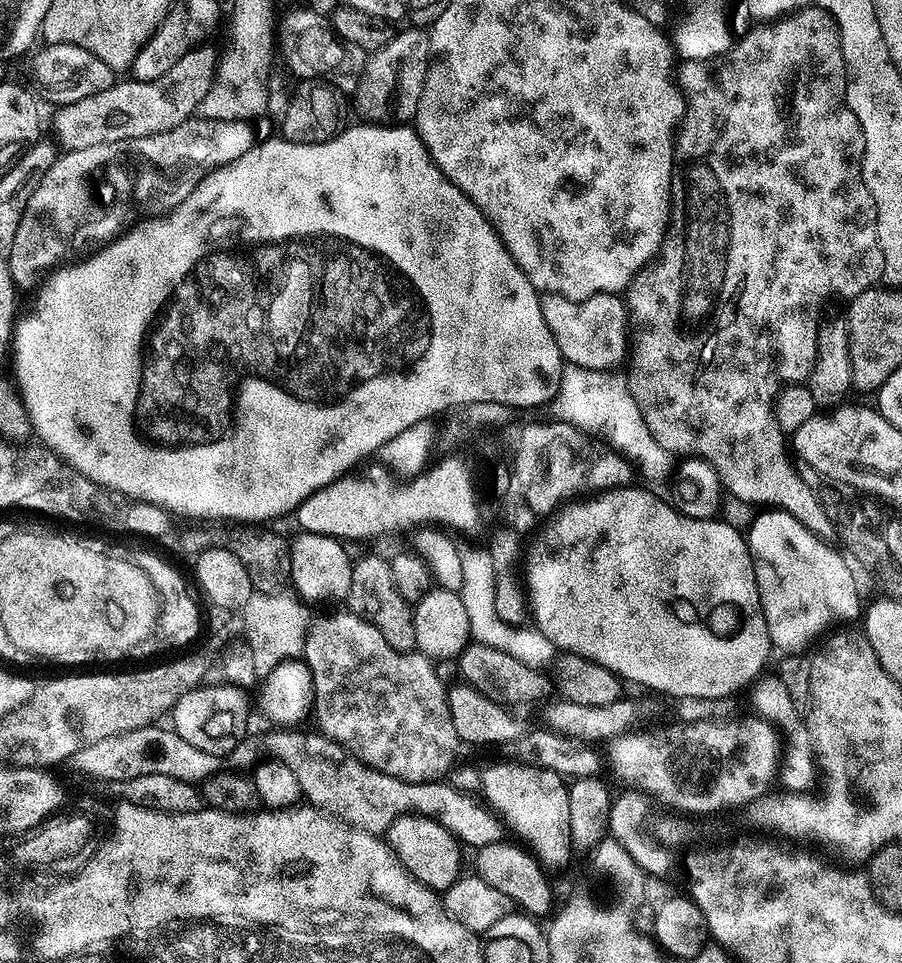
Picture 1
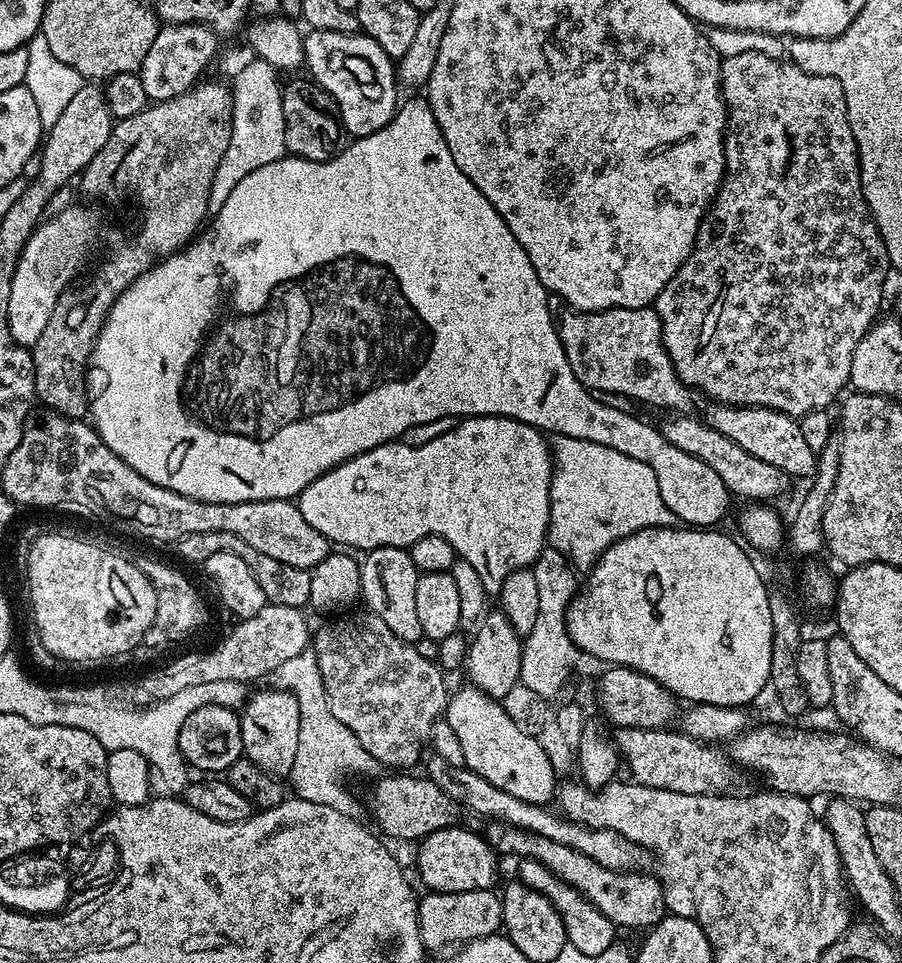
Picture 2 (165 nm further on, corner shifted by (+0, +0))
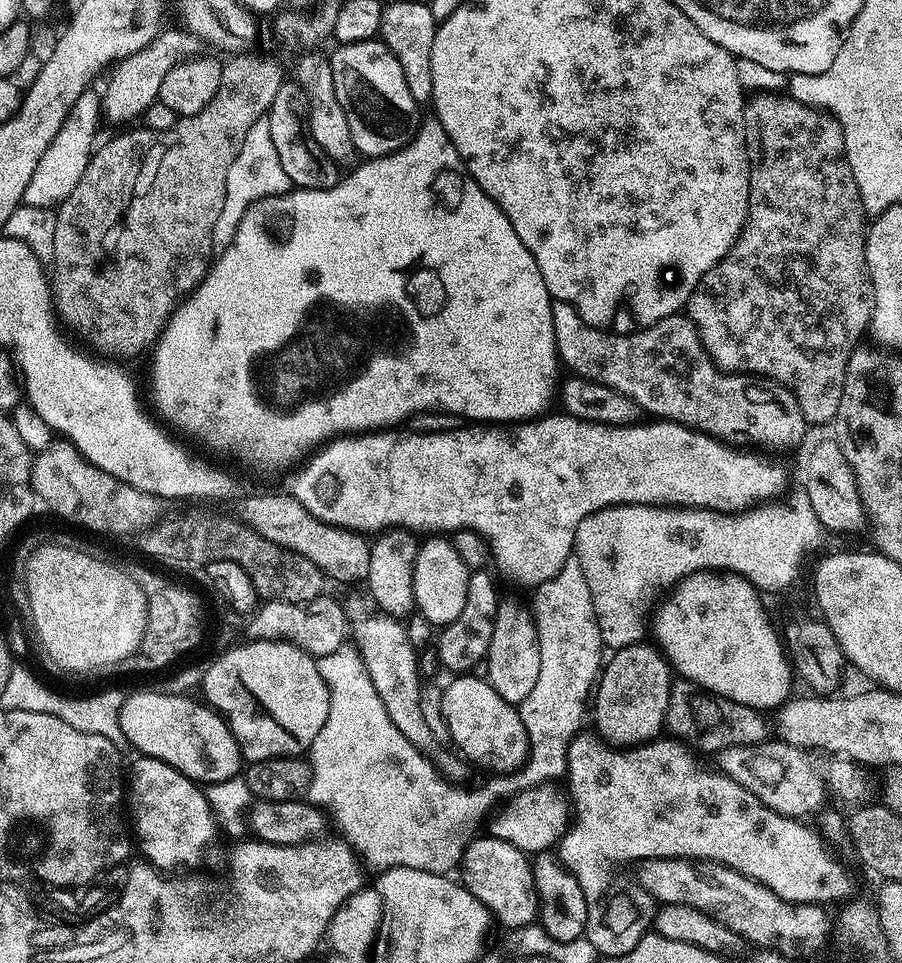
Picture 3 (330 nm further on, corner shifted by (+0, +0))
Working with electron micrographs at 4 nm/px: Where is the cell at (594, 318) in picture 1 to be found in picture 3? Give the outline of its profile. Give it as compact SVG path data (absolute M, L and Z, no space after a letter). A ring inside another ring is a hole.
M553 300L552 321L559 363L563 367L565 364L573 377L593 380L594 383L601 383L602 386L612 387L628 395L649 417L671 420L673 424L685 424L687 428L704 432L729 446L747 446L752 450L765 448L768 452L791 453L799 449L804 440L806 421L792 391L764 376L720 371L706 354L700 342L699 331L687 315L667 316L641 327L641 332L608 332L612 330L595 328L582 322L574 306Z

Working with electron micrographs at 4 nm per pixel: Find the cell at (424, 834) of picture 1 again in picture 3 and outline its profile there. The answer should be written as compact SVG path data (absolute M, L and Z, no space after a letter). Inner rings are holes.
M483 834L474 840L469 839L463 845L462 855L458 861L458 872L461 872L462 883L464 887L470 890L470 894L474 894L474 898L478 898L478 902L482 902L487 906L489 913L500 924L505 924L505 929L528 928L533 923L536 916L536 895L532 884L532 869L530 860L520 849L515 848L509 840L499 840L492 835Z

